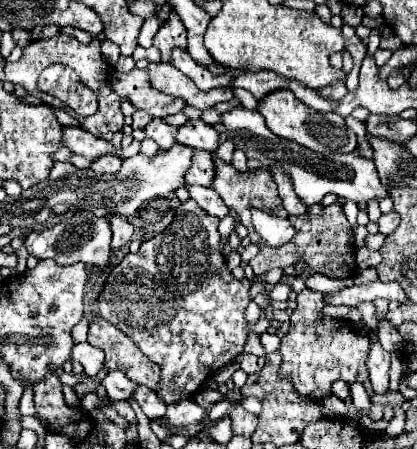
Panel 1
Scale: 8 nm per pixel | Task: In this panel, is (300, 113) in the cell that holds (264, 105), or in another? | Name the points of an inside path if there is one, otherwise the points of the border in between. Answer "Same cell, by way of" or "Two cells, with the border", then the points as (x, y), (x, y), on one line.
Same cell, by way of (282, 106)

